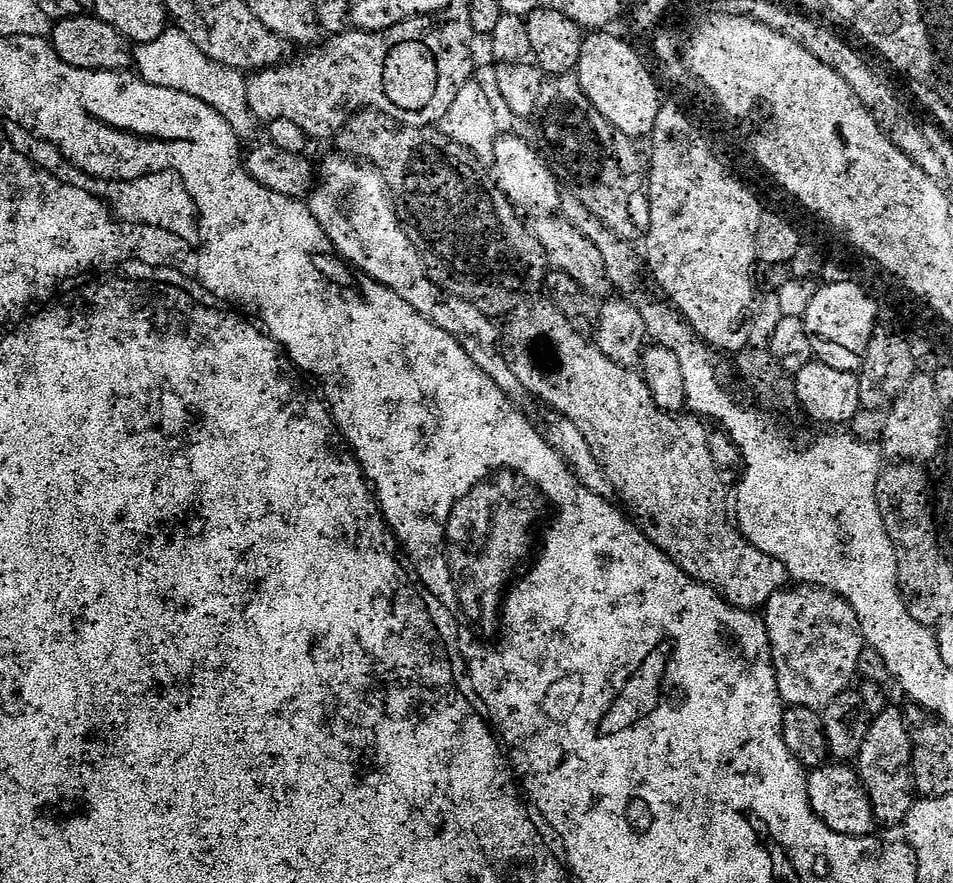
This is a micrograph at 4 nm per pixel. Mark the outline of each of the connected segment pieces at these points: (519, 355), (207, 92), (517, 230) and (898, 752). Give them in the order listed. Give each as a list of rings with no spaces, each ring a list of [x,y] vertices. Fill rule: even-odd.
[[[555,306],[547,307],[532,308],[529,312],[521,311],[519,314],[509,315],[507,317],[508,325],[503,325],[502,332],[506,337],[504,350],[508,354],[510,370],[514,370],[514,378],[518,378],[518,382],[522,382],[525,393],[529,397],[537,396],[542,403],[549,404],[553,408],[553,413],[564,416],[570,422],[574,422],[574,426],[578,426],[578,430],[582,430],[582,434],[586,437],[586,442],[590,445],[594,458],[598,458],[602,470],[606,470],[606,478],[610,478],[617,497],[621,501],[624,499],[625,505],[623,504],[623,507],[638,521],[639,527],[649,542],[661,548],[689,578],[697,580],[700,584],[705,584],[707,588],[714,589],[716,594],[728,601],[729,604],[733,604],[736,608],[759,609],[770,598],[770,594],[774,594],[789,583],[790,577],[782,566],[782,562],[778,562],[778,558],[758,550],[740,533],[740,529],[736,527],[733,517],[730,515],[730,493],[738,480],[738,453],[736,445],[724,435],[723,431],[715,430],[716,432],[711,432],[707,428],[709,425],[695,414],[684,416],[685,414],[663,412],[654,402],[654,398],[650,398],[650,390],[639,371],[612,361],[606,354],[602,354],[600,349],[596,348],[591,339],[586,338],[584,340],[583,334],[572,325],[575,323],[566,314],[559,312]]]
[[[166,30],[158,34],[158,38],[137,43],[134,48],[134,68],[139,79],[148,84],[173,88],[206,102],[215,112],[222,114],[222,118],[226,118],[237,137],[245,138],[255,134],[258,121],[248,104],[245,73],[238,68],[228,68],[202,54],[202,50],[198,50],[198,46],[194,46],[194,42],[190,42],[184,32]]]
[[[360,110],[353,116],[356,117],[341,132],[339,129],[335,133],[334,141],[336,140],[337,146],[340,147],[337,149],[341,153],[356,157],[357,160],[367,160],[372,167],[378,169],[383,174],[384,180],[388,183],[388,190],[392,194],[392,203],[396,205],[400,219],[408,230],[410,242],[414,242],[414,246],[422,258],[423,268],[426,270],[427,276],[438,286],[445,288],[450,294],[454,294],[458,298],[462,298],[466,302],[478,306],[478,310],[482,310],[487,316],[500,318],[500,315],[503,317],[505,314],[515,313],[521,307],[519,304],[543,282],[544,271],[549,271],[550,265],[546,254],[542,250],[542,246],[538,242],[538,238],[534,238],[531,227],[527,223],[520,224],[519,218],[516,217],[517,209],[514,207],[512,201],[496,187],[489,169],[481,163],[481,160],[470,149],[447,137],[444,132],[440,131],[439,127],[415,128],[409,124],[399,124],[398,121],[390,118],[384,112],[377,112],[375,110]]]
[[[886,706],[868,721],[866,738],[862,738],[862,750],[858,750],[854,767],[864,783],[870,798],[872,815],[884,824],[899,825],[907,816],[914,801],[912,787],[912,743],[908,737],[908,725],[899,707]]]

